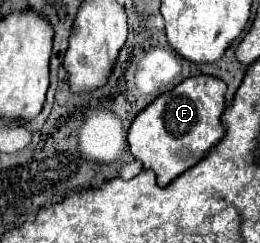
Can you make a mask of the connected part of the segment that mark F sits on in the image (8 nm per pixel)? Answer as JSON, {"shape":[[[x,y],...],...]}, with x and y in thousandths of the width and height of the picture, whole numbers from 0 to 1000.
{"shape":[[[815,313],[715,321],[669,370],[615,387],[569,444],[554,444],[515,486],[515,502],[508,502],[500,535],[492,535],[500,626],[508,626],[508,642],[523,658],[538,658],[554,675],[562,700],[585,700],[600,716],[608,765],[638,765],[677,724],[692,724],[700,708],[715,708],[723,691],[738,691],[854,568],[862,519],[854,519],[846,477],[854,477],[854,461],[869,444],[862,387],[869,387],[869,346],[854,329],[838,329],[838,321],[815,321]]]}

